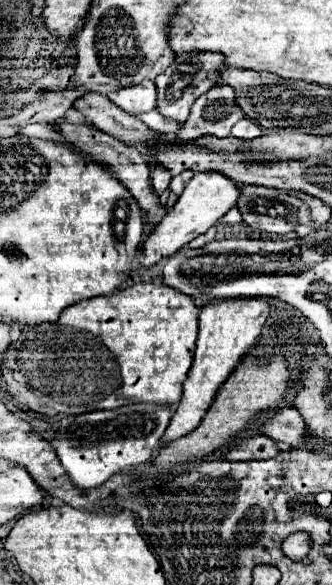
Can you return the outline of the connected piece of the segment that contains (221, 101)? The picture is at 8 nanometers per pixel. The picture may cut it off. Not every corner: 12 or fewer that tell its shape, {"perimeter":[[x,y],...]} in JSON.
{"perimeter":[[217,83],[193,103],[183,141],[227,137],[245,113],[235,89]]}

